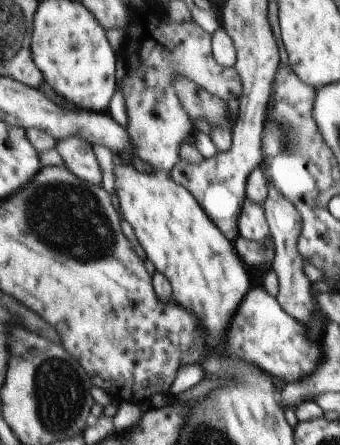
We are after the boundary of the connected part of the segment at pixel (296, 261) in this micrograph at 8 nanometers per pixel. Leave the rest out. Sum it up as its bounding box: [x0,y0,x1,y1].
[262,184,318,326]

